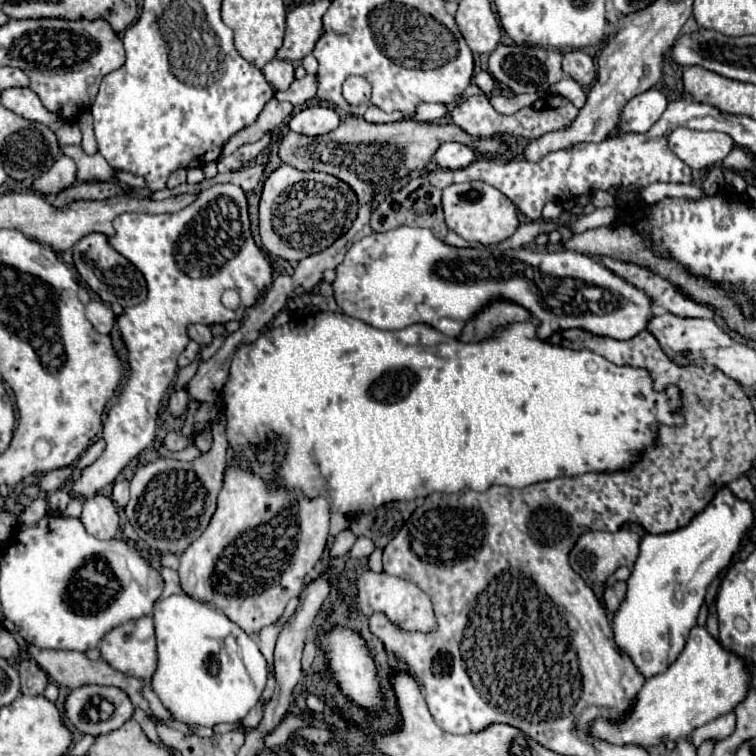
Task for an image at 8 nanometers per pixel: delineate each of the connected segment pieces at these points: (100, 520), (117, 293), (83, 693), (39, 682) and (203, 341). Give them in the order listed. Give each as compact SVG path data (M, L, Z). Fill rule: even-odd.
M97 493L91 499L85 499L81 523L85 525L85 531L89 535L101 541L113 539L119 531L119 515L115 503L101 493Z
M91 233L91 235L83 237L73 247L73 261L75 261L75 269L79 271L81 279L105 303L119 303L123 307L133 307L133 305L139 305L145 301L147 283L145 283L141 271L131 261L127 261L119 251L115 251L103 233Z
M85 685L69 693L65 701L65 713L71 719L71 723L81 731L81 733L91 733L91 735L107 735L115 729L119 729L125 721L131 719L133 715L133 703L127 697L127 693L119 687L101 687L101 685Z
M23 659L17 667L19 677L21 677L21 693L23 695L39 695L43 693L45 685L49 683L49 677L45 671L31 659Z
M191 323L187 325L187 335L191 341L199 343L199 345L209 345L211 343L211 331L207 325L201 323Z

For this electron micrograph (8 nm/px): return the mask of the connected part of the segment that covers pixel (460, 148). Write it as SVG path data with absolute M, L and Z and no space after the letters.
M449 141L437 149L435 161L443 169L461 169L475 161L475 151L473 151L473 147L469 147L465 143Z

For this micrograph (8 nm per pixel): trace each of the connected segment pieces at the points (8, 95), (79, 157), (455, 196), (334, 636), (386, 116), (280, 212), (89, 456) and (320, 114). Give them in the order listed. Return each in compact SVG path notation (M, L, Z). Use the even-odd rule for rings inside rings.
M9 87L1 93L1 105L7 107L9 111L29 119L29 121L39 121L47 125L51 131L57 131L65 121L61 115L51 113L45 109L41 103L39 95L33 93L29 87Z
M67 145L65 151L73 151L73 159L77 163L77 183L85 181L109 181L113 177L113 169L103 159L101 153L87 155L81 145Z
M459 183L449 185L443 189L443 211L445 211L445 223L451 231L461 235L467 241L475 241L481 245L499 243L507 237L511 237L519 225L517 209L509 197L505 197L499 189L487 185L487 183Z
M341 627L331 629L327 635L321 635L319 639L321 639L323 649L327 651L331 671L333 671L333 675L337 679L339 689L353 703L357 703L359 707L365 707L367 711L381 709L381 695L379 695L379 681L377 681L377 675L375 675L375 665L373 665L373 661L369 657L369 651L367 651L363 639L357 633L341 629Z
M369 105L369 109L365 111L363 117L365 117L367 121L371 121L371 123L393 123L393 121L401 121L401 119L403 119L403 113L401 113L401 111L385 113L385 111L381 111L379 107Z
M289 165L277 167L263 185L259 203L259 233L263 247L287 261L301 261L327 249L341 237L357 217L357 197L353 189L333 175L317 171L297 171Z
M97 439L81 457L79 457L79 461L77 461L77 469L85 469L87 465L91 465L101 453L103 453L103 449L105 449L105 441L103 439Z
M311 105L293 113L289 119L291 131L301 135L325 135L339 125L339 115L335 109L325 105Z

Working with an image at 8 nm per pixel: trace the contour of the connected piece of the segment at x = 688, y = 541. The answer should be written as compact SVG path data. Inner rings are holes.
M723 487L707 505L707 509L697 513L689 525L661 535L647 533L641 539L641 553L633 567L631 577L627 579L627 597L621 603L619 611L615 613L613 633L615 633L615 643L633 659L635 667L641 671L645 679L667 671L667 667L683 651L689 631L697 621L707 587L731 563L735 551L741 545L745 531L753 525L753 519L755 517L753 517L751 503L737 499L729 487Z

